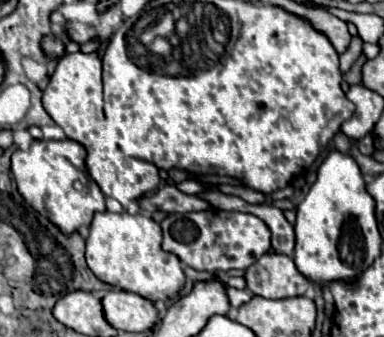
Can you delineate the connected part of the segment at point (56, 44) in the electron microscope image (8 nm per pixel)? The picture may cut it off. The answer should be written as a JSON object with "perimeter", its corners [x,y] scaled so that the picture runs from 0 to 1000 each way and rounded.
{"perimeter":[[[130,104],[130,110],[120,110],[120,122],[109,122],[109,139],[115,139],[115,157],[130,169],[130,163],[167,163],[167,134],[156,128],[156,116],[151,110],[141,110],[141,104]]]}

